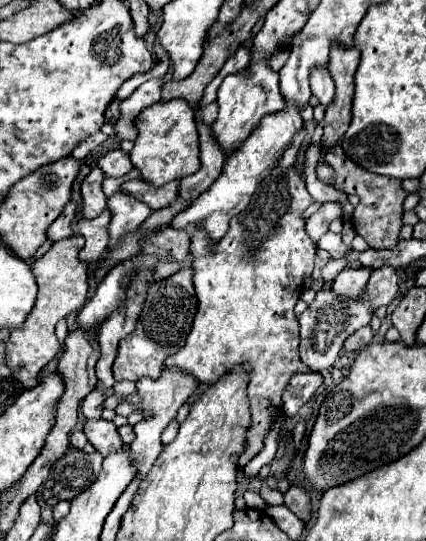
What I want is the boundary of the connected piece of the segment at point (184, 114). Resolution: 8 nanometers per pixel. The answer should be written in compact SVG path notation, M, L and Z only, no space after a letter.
M181 99L169 103L155 103L141 111L135 119L137 139L129 153L135 169L139 169L141 179L153 187L161 187L169 181L193 175L199 165L199 135L195 125L195 111Z

